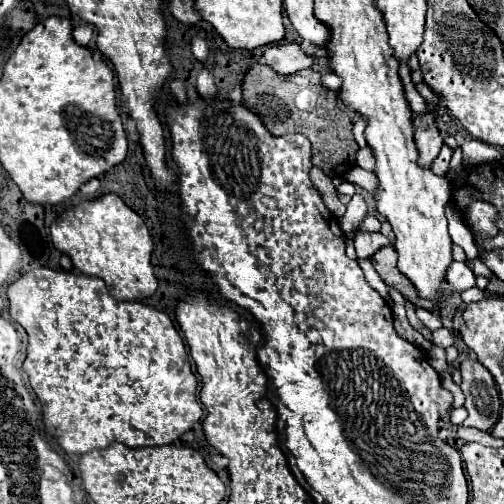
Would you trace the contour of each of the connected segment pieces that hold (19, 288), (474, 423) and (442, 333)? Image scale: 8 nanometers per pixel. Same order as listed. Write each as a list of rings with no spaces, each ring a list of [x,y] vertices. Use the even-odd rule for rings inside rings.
[[[40,267],[28,275],[22,275],[18,281],[14,281],[8,287],[8,301],[10,301],[10,317],[14,321],[18,321],[26,333],[28,333],[28,357],[22,365],[22,369],[26,371],[30,385],[34,389],[34,393],[38,395],[38,399],[44,405],[44,427],[50,435],[54,435],[60,443],[60,447],[66,453],[74,453],[74,455],[82,455],[88,453],[92,449],[104,449],[108,447],[112,441],[124,443],[128,447],[154,447],[154,445],[170,445],[174,443],[184,431],[188,431],[196,421],[202,419],[204,411],[202,405],[196,397],[196,389],[198,389],[198,381],[190,369],[190,361],[188,361],[188,351],[186,345],[182,341],[182,337],[178,335],[172,319],[158,311],[152,309],[148,305],[140,301],[118,301],[114,299],[108,289],[106,283],[100,277],[90,277],[84,273],[66,273],[66,271],[52,271],[48,267]]]
[[[466,359],[460,363],[462,391],[466,395],[468,417],[462,425],[490,431],[500,417],[500,395],[494,377],[478,359]]]
[[[444,327],[438,329],[438,331],[432,331],[432,343],[438,345],[438,347],[442,347],[442,349],[450,347],[450,345],[452,345],[452,335],[450,335],[450,331],[444,329]]]

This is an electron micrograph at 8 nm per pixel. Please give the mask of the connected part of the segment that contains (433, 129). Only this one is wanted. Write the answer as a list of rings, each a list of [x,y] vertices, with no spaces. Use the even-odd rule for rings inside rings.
[[[428,107],[428,115],[414,117],[414,141],[418,147],[418,165],[426,169],[430,169],[442,147],[442,137],[432,119],[432,113],[434,111]]]

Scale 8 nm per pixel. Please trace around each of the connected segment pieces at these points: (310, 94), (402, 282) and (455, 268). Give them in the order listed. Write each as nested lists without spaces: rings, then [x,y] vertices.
[[[254,63],[242,79],[244,105],[254,111],[264,127],[276,137],[286,133],[306,135],[312,143],[314,167],[322,169],[328,177],[338,177],[356,167],[356,151],[360,147],[354,141],[350,117],[338,109],[338,93],[324,89],[320,79],[320,73],[314,69],[302,69],[288,77],[278,77],[272,67]]]
[[[392,245],[378,249],[372,255],[372,265],[378,271],[378,275],[384,279],[384,283],[392,289],[398,289],[406,301],[410,301],[416,307],[424,307],[424,309],[434,309],[432,303],[420,299],[416,295],[416,289],[412,287],[412,283],[408,283],[408,279],[404,279],[404,275],[400,275],[400,271],[396,271],[396,249]]]
[[[454,261],[454,263],[448,267],[446,281],[448,281],[456,291],[464,291],[464,289],[474,287],[476,277],[474,277],[472,269],[470,269],[466,263],[462,263],[462,261]]]

